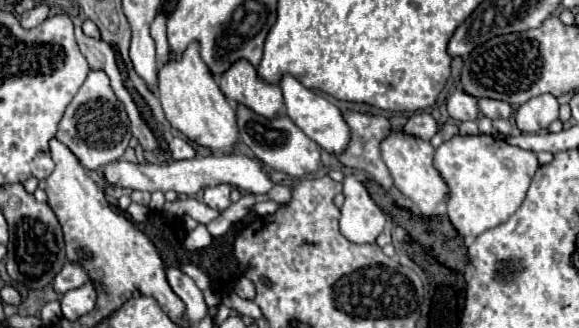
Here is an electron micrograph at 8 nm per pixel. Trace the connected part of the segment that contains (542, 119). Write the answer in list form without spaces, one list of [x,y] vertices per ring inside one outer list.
[[[545,93],[529,99],[515,113],[515,123],[521,133],[541,133],[559,117],[559,103],[553,95]]]

